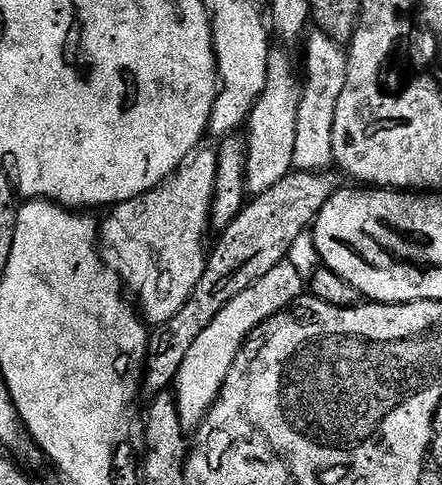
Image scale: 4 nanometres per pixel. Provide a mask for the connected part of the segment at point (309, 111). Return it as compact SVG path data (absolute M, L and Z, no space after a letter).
M317 28L310 31L306 42L307 74L305 70L302 104L298 109L294 167L299 170L321 172L328 169L334 161L332 156L333 121L337 103L339 103L341 93L345 88L348 62L344 47L332 40L323 30Z

